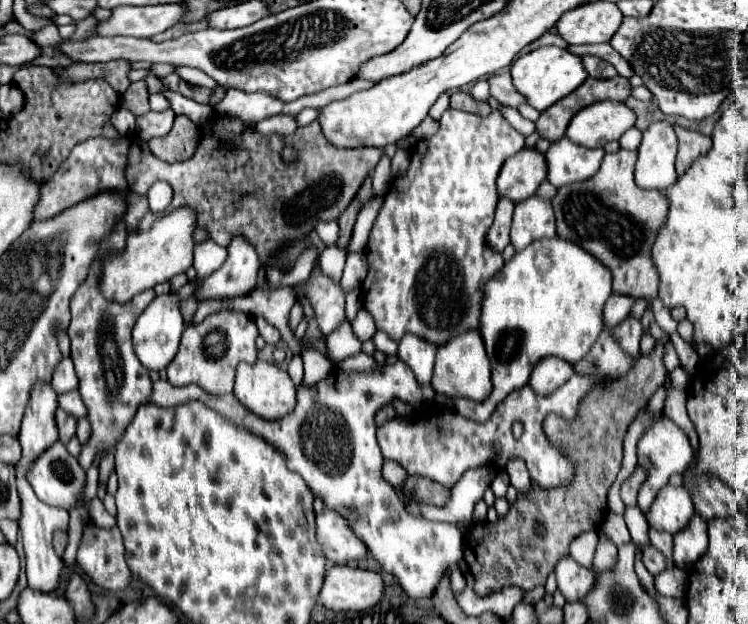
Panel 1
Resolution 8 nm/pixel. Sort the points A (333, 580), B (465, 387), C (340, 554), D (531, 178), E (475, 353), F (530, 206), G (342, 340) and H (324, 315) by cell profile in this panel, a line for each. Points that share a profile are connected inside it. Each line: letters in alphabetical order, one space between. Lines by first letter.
A
B E
C
D
F
G
H

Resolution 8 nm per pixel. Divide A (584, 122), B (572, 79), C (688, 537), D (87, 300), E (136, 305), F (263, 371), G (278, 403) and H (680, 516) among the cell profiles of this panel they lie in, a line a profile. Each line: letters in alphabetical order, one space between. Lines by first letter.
A
B
C
D E
F G
H

